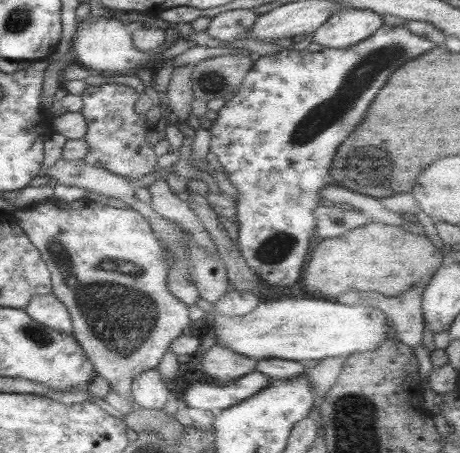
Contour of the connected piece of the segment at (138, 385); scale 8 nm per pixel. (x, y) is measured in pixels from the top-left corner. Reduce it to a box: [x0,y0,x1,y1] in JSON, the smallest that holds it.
[132,368,172,410]

